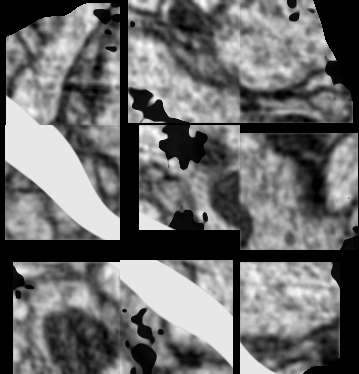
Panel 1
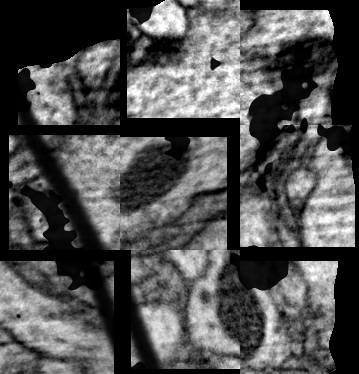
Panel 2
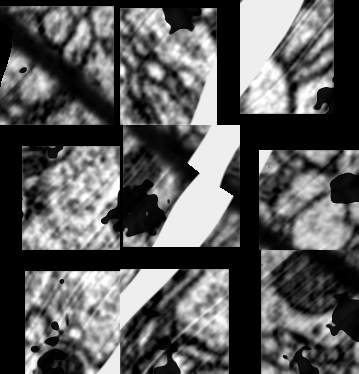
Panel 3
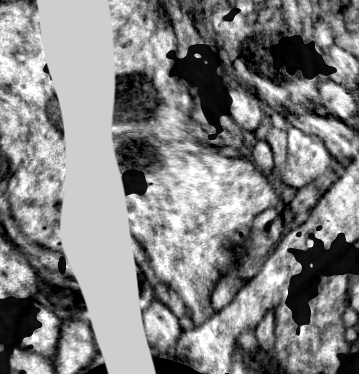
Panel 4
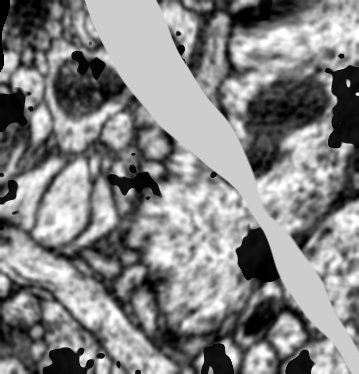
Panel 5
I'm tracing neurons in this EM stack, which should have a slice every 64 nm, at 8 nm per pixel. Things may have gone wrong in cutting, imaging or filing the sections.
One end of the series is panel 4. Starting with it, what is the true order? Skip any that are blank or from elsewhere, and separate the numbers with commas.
4, 1, 5, 2, 3

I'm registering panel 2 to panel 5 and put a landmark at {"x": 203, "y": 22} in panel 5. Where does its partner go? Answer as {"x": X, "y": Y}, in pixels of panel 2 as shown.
{"x": 254, "y": 197}

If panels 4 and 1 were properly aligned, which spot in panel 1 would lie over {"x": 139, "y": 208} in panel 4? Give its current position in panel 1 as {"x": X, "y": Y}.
{"x": 188, "y": 106}

